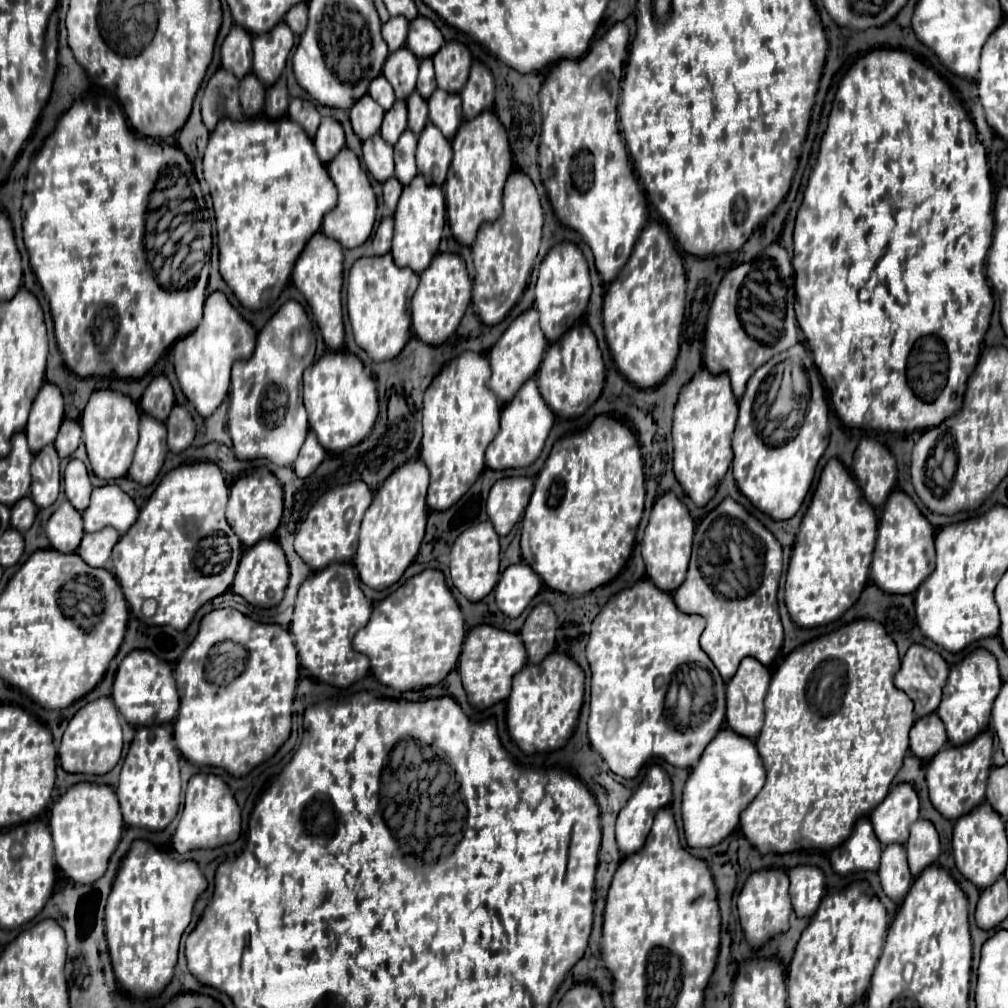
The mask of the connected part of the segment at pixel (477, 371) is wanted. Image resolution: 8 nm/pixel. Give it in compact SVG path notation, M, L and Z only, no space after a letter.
M465 351L453 359L425 391L421 461L431 473L427 507L433 511L453 507L485 469L485 449L499 431L501 415L501 403L491 395L487 379L491 379L487 357Z

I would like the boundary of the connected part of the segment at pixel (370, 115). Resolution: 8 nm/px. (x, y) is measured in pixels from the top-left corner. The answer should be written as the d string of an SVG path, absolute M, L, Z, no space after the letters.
M365 95L363 99L359 99L349 113L351 113L353 131L355 131L355 135L361 141L365 141L371 135L379 133L379 127L381 127L385 111L369 95Z

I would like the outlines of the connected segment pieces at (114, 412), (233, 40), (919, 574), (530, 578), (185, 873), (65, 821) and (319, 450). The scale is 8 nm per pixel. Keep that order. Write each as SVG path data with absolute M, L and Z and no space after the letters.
M95 391L91 395L79 423L83 429L83 443L87 447L91 469L99 479L109 481L127 475L139 439L139 419L141 413L129 397L117 391Z
M233 25L229 31L221 47L221 61L223 69L231 71L237 79L251 71L251 35L243 27Z
M893 491L883 507L877 545L871 563L871 581L889 595L913 595L935 569L935 531L917 505L903 491Z
M525 563L511 565L503 571L497 587L495 587L495 599L501 613L505 613L511 619L517 619L527 605L533 601L533 597L541 589L541 579L527 567Z
M139 839L131 845L131 851L123 859L121 869L115 877L115 883L105 907L105 937L109 945L115 981L121 985L121 989L125 989L129 995L137 999L159 997L163 993L163 989L173 979L179 939L187 929L187 925L191 923L195 901L203 895L205 889L207 889L207 879L203 877L195 861L179 863L169 853L153 847L149 841Z
M77 783L51 807L49 829L53 835L55 863L73 883L95 883L107 871L107 863L115 853L121 833L123 817L117 795L107 785Z
M309 431L307 439L301 447L301 453L299 453L299 457L293 465L293 471L295 471L297 477L305 479L307 475L315 473L315 469L319 467L319 463L323 463L323 459L325 459L325 451L323 451L323 447L319 447L319 441L315 439L315 433Z

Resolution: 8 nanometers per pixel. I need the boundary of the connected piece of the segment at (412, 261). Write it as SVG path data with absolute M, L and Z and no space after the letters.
M417 175L401 193L397 211L395 211L395 235L393 235L393 261L397 267L409 267L415 273L425 271L435 257L441 233L445 225L445 195L439 187L429 187L423 175Z

